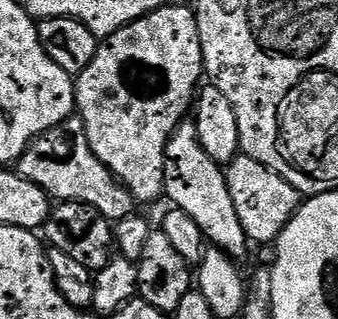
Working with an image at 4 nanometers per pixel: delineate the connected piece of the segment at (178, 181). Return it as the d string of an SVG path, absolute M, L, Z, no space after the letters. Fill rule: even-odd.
M186 119L173 131L173 138L167 143L165 152L165 192L176 208L187 211L195 223L199 223L199 231L203 231L206 242L210 246L222 249L234 259L241 259L247 246L247 238L243 231L243 223L239 223L239 215L235 211L235 203L231 203L231 191L227 187L225 169L218 165L207 151L203 151L203 143L197 138L197 126Z

